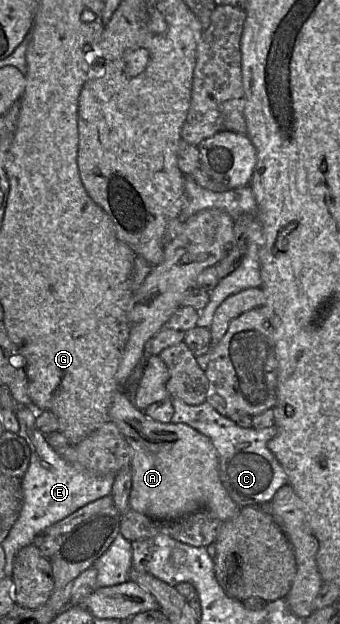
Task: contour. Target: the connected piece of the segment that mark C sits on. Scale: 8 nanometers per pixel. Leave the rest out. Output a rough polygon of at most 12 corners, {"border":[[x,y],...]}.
{"border":[[171,398],[171,422],[212,441],[220,480],[241,508],[288,483],[267,447],[277,427],[242,428],[207,401]]}

